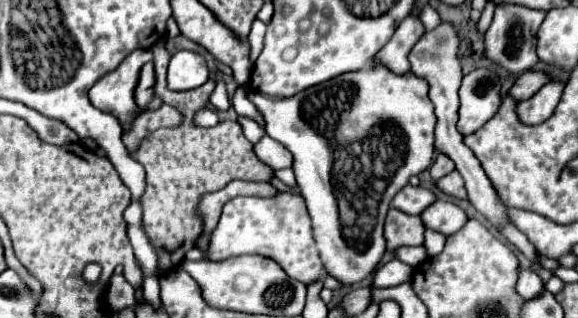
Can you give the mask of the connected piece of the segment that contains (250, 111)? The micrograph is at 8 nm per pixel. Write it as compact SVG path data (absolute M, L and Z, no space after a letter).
M239 86L234 96L231 99L231 104L237 114L243 114L252 120L255 120L259 125L265 125L265 121L261 113L255 105L248 100L246 91L243 86Z

